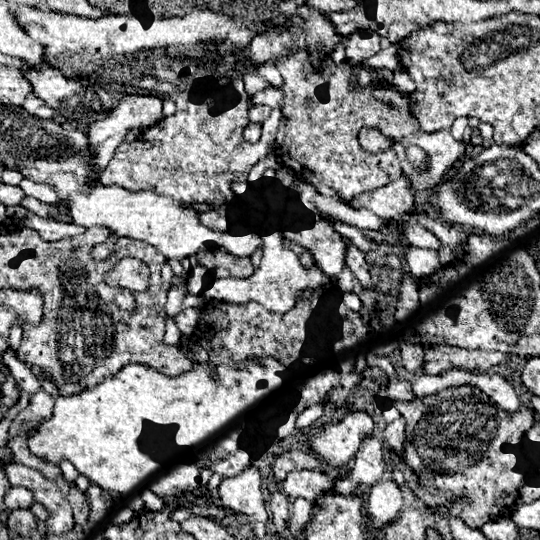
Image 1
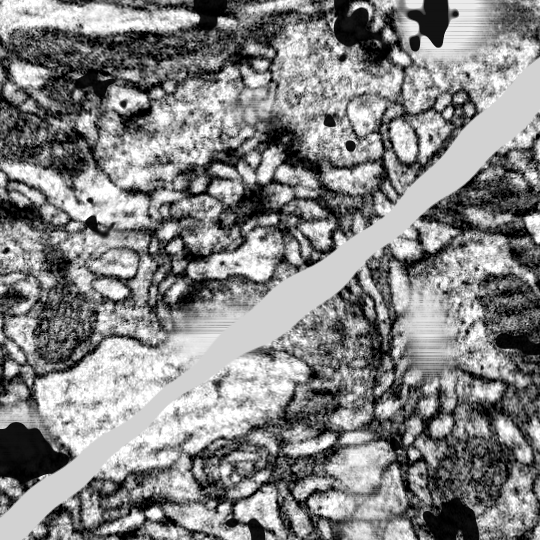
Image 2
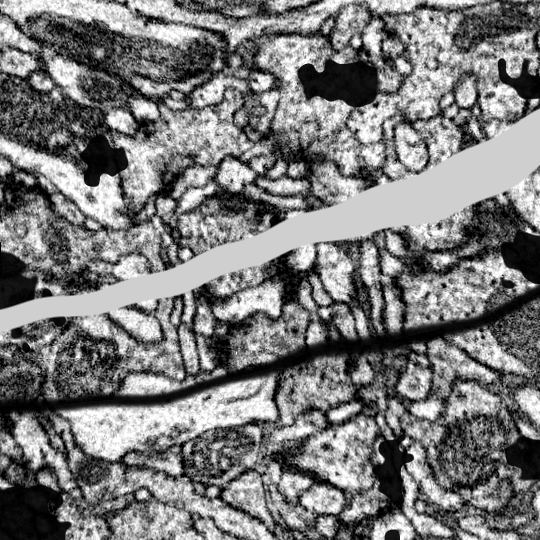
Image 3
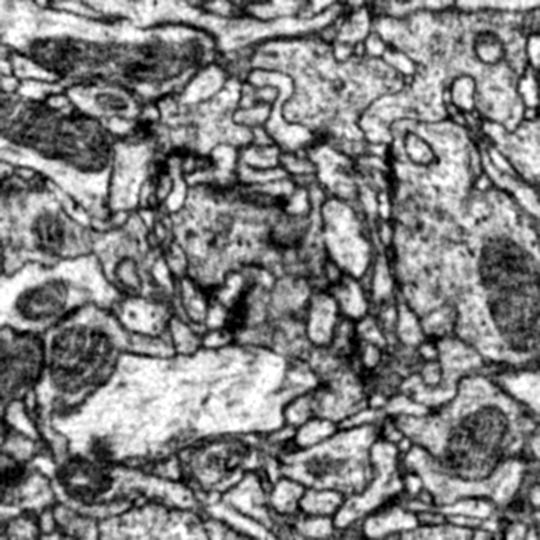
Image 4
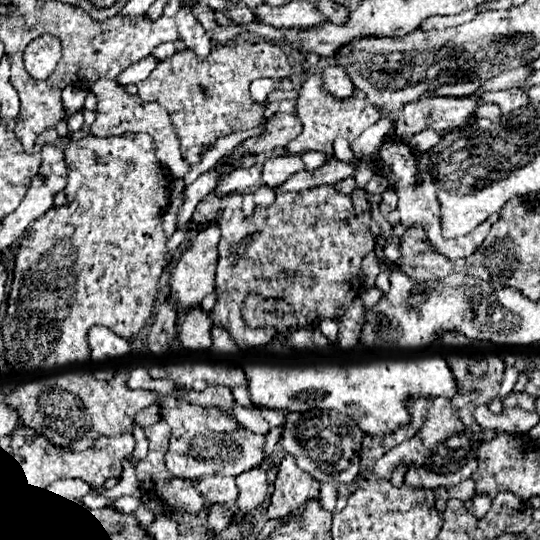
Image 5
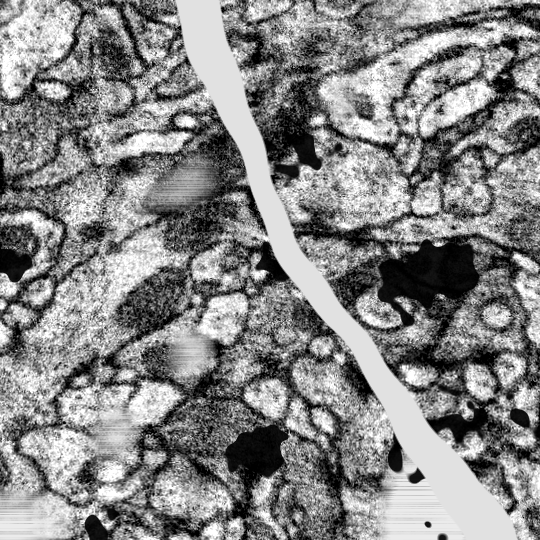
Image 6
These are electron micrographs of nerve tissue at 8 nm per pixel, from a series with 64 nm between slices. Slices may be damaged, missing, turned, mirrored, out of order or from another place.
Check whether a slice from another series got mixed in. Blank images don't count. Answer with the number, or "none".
6

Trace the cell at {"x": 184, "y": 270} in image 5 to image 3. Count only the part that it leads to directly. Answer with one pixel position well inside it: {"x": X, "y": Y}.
{"x": 336, "y": 269}

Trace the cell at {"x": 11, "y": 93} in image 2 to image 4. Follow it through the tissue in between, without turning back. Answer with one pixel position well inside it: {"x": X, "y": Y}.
{"x": 55, "y": 102}

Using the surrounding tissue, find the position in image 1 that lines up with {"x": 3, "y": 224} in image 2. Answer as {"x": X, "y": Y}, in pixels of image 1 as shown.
{"x": 10, "y": 225}

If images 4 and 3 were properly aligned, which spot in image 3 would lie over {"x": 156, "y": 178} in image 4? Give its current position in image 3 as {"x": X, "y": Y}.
{"x": 164, "y": 184}

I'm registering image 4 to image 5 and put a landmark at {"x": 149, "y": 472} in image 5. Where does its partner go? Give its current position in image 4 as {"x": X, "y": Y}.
{"x": 388, "y": 489}

